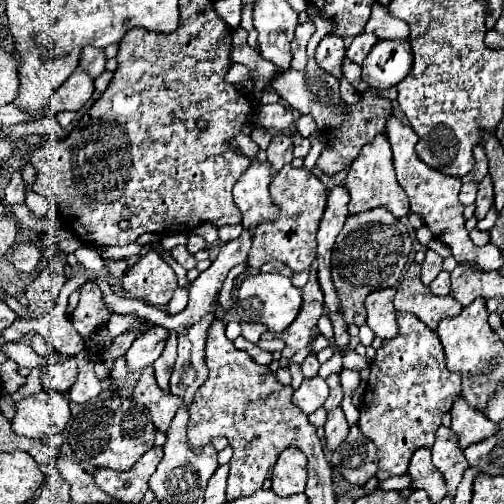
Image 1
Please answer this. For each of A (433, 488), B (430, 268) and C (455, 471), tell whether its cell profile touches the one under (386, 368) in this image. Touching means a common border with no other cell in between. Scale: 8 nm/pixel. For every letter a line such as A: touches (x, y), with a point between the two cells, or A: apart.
A: touches (413, 454)
B: apart
C: touches (435, 436)

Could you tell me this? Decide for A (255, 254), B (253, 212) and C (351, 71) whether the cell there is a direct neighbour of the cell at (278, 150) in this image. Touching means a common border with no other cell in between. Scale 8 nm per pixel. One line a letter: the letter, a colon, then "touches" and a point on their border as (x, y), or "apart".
A: touches (281, 168)
B: touches (270, 166)
C: apart

